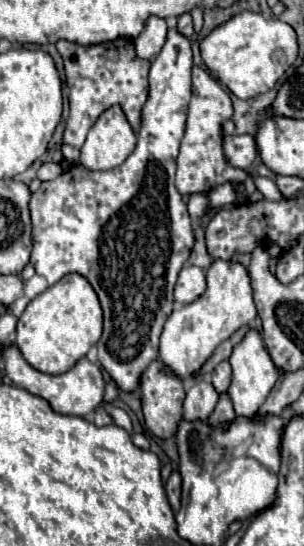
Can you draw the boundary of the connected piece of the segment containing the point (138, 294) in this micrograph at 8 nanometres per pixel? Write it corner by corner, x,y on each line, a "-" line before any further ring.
175,28
167,34
167,42
163,46
163,50
159,52
159,56
151,62
151,70
149,70
149,96
147,96
147,102
141,110
141,128
139,128
139,134
137,134
137,148
133,150
133,154
121,164
121,166
115,166
111,170
105,170
105,172
93,172
93,170
87,170
85,166
81,164
73,164
69,166
61,176
57,176
55,180
51,182
41,182
39,190
31,196
31,202
29,202
29,210
31,210
31,224
33,224
33,230
31,230
31,240
33,240
33,250
31,250
31,264
35,268
35,272
39,276
43,276
49,284
55,284
61,276
69,274
69,272
79,272
83,274
91,286
95,288
99,300
101,300
101,308
103,308
103,314
105,314
105,324
103,324
103,336
99,338
97,342
97,348
99,348
99,362
101,366
109,372
109,376
113,378
113,382
117,384
119,390
123,392
137,392
139,390
139,380
141,380
141,374
145,372
145,368
159,358
159,336
161,336
161,330
163,330
163,324
165,320
169,318
169,314
173,312
173,286
177,282
177,274
179,270
183,268
183,264
187,262
189,254
191,254
191,248
193,248
193,230
191,230
191,218
187,214
187,206
183,202
183,196
179,194
179,190
175,188
175,156
179,152
179,142
183,138
183,132
185,132
185,122
187,122
187,104
189,104
189,98
191,98
191,68
193,68
193,58
191,58
191,44
189,44
189,38
181,36

